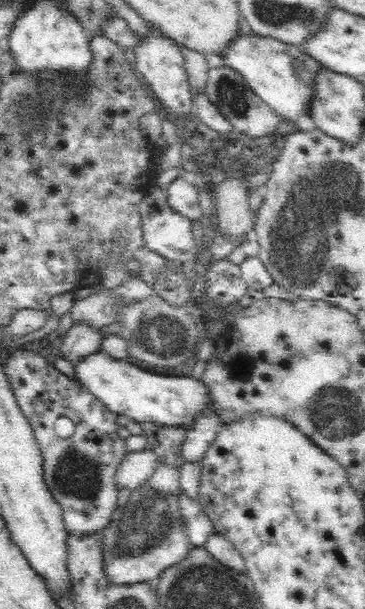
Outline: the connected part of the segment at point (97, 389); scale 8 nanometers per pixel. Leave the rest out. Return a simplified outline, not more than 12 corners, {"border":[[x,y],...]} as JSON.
{"border":[[99,349],[75,379],[139,423],[187,424],[209,402],[189,377],[157,376]]}

